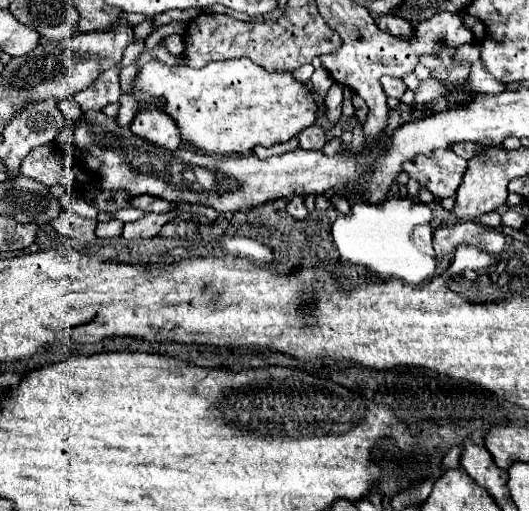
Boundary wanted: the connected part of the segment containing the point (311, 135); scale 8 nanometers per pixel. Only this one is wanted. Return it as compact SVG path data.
M314 125L314 127L306 127L304 131L300 131L296 139L300 143L300 149L322 149L328 143L330 135L328 135L328 129Z

